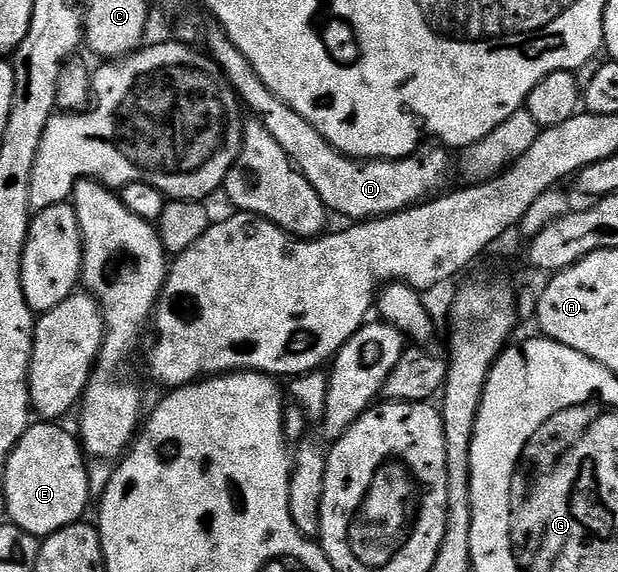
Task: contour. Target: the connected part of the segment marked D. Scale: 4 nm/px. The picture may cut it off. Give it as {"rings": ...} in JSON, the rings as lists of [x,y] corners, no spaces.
{"rings":[[[216,20],[210,21],[210,23],[210,26],[206,25],[203,30],[203,43],[205,42],[206,46],[204,49],[213,59],[215,65],[224,72],[225,78],[233,86],[233,91],[243,103],[244,109],[248,113],[250,110],[253,113],[250,115],[256,121],[261,122],[263,128],[267,128],[267,132],[271,132],[271,136],[275,136],[279,148],[283,148],[283,152],[287,152],[287,156],[293,161],[297,171],[303,176],[307,176],[307,184],[311,184],[311,188],[315,188],[315,192],[319,192],[319,200],[323,200],[326,211],[333,213],[334,210],[335,213],[349,218],[345,220],[384,218],[386,214],[397,214],[400,210],[416,206],[442,189],[440,186],[444,184],[445,177],[449,174],[450,151],[448,149],[428,150],[425,148],[408,158],[392,160],[358,160],[347,154],[340,154],[306,118],[299,116],[299,112],[295,112],[283,100],[279,100],[279,96],[275,96],[267,88],[267,84],[263,84],[263,80],[259,80],[259,76],[255,72],[255,68],[251,68],[247,56],[243,56],[243,52],[239,52],[239,48],[235,48],[235,44],[226,36],[221,23]]]}

